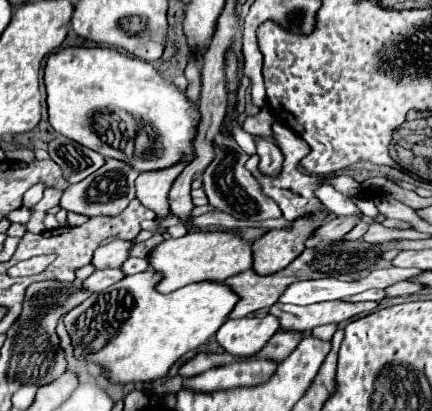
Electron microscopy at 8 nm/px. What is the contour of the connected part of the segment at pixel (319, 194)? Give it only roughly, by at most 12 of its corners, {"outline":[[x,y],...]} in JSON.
{"outline":[[331,185],[321,186],[315,195],[337,216],[361,215],[369,226],[376,223],[364,215],[349,197]]}

